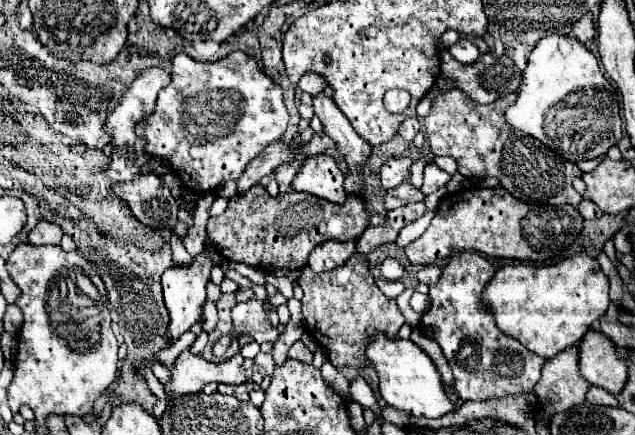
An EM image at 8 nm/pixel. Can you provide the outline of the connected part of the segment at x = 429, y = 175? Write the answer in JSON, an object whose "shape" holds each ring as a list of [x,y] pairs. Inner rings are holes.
{"shape":[[[428,163],[424,167],[424,183],[422,183],[422,191],[424,195],[434,193],[436,189],[444,187],[450,181],[450,175],[446,171],[442,171],[436,163]]]}

